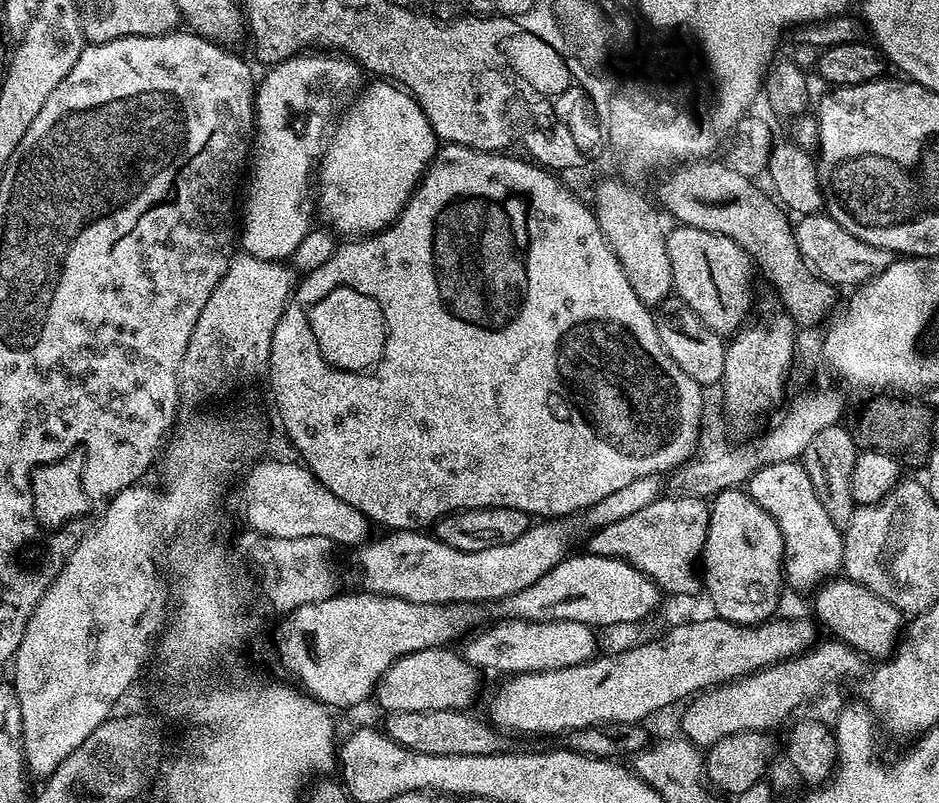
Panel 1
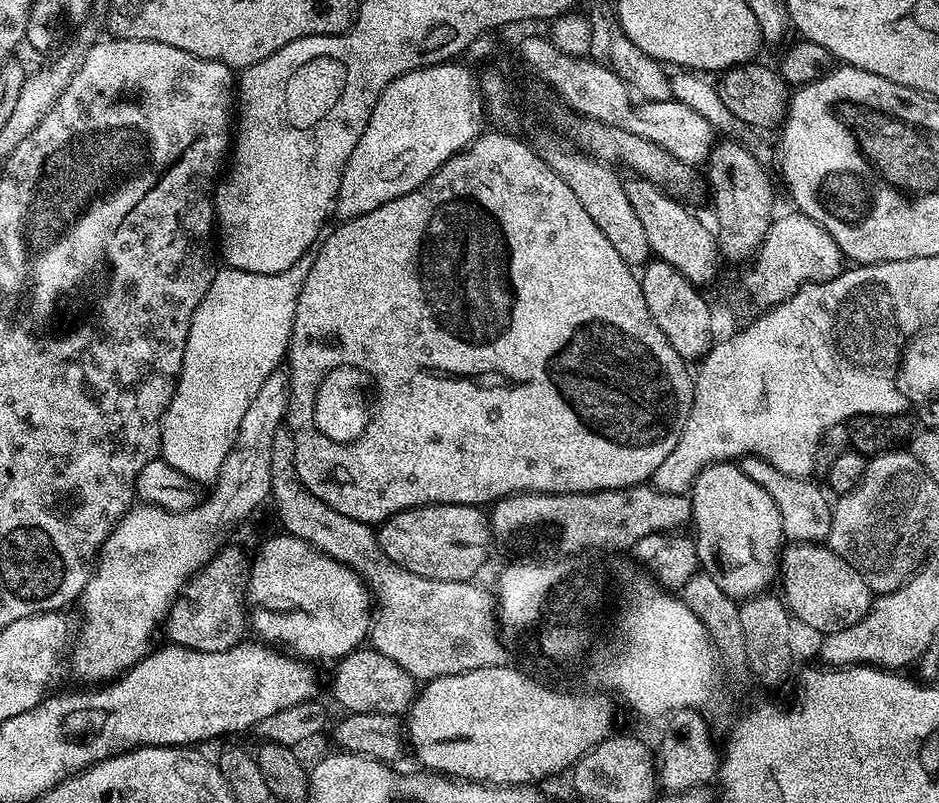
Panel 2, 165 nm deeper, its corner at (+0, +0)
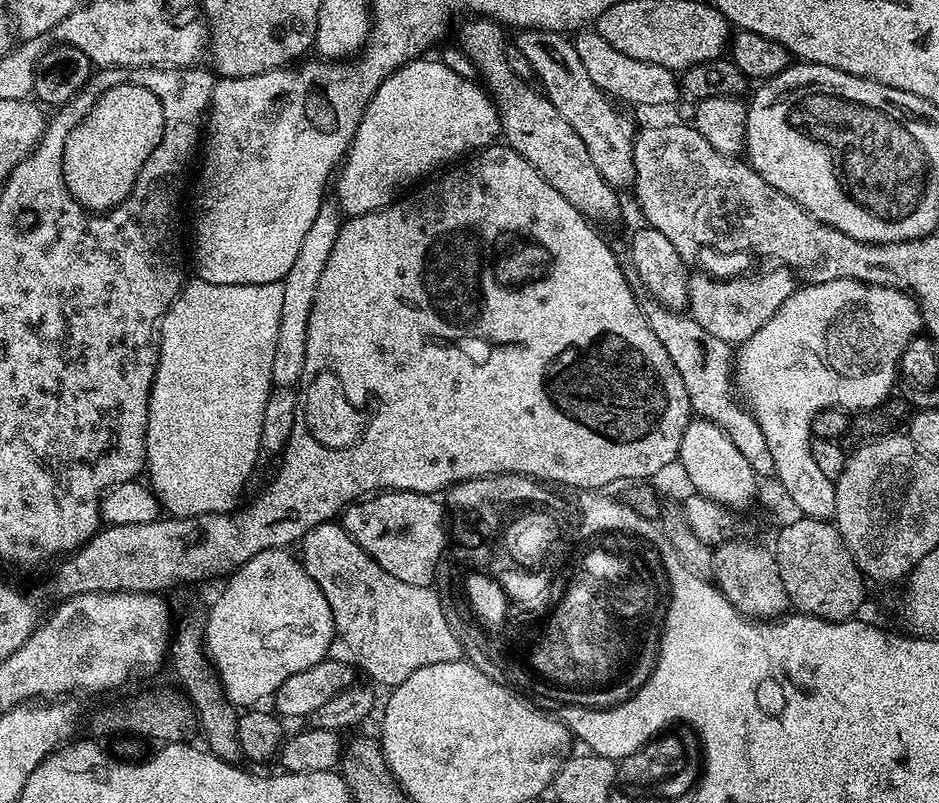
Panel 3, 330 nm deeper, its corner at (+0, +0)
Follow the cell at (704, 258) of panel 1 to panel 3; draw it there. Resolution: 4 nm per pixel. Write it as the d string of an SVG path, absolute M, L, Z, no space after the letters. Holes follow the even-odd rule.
M525 28L515 35L515 51L517 48L524 55L533 74L541 80L539 83L544 95L558 106L570 126L578 130L578 138L586 142L586 150L590 150L590 158L594 158L594 166L598 166L602 178L617 190L631 189L636 183L636 141L632 124L618 109L612 108L613 97L597 86L594 78L590 78L586 66L582 66L582 58L578 58L575 43L561 33L534 28Z

